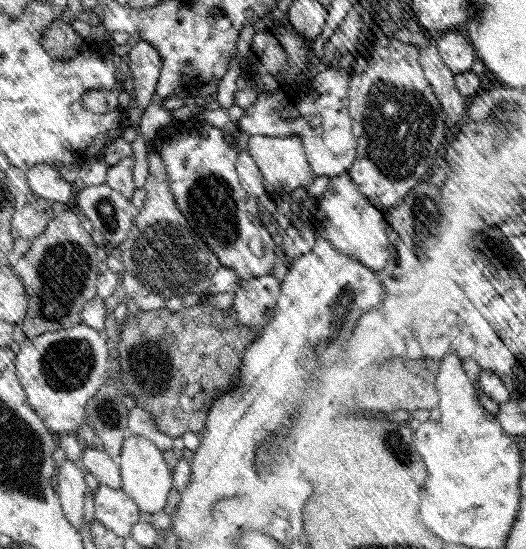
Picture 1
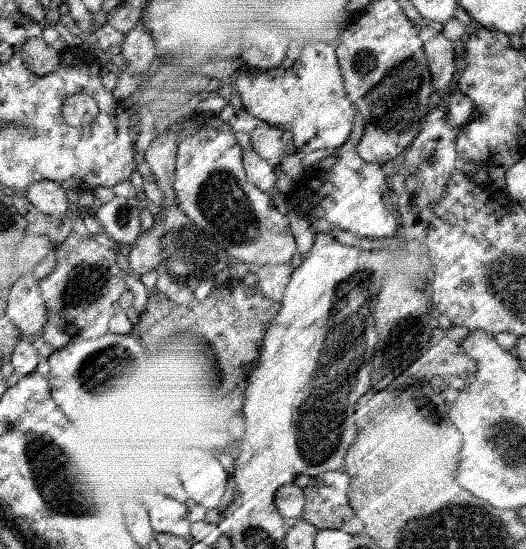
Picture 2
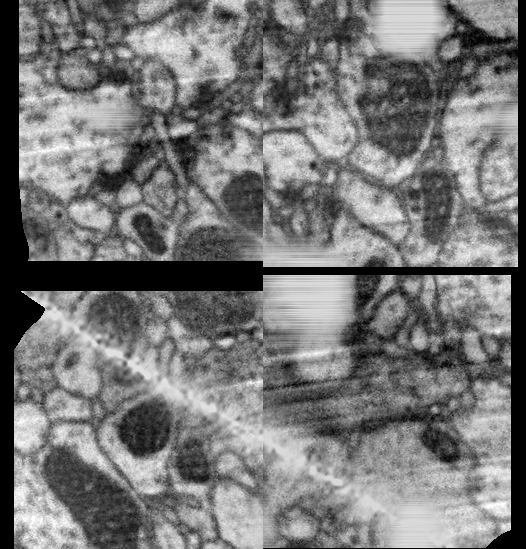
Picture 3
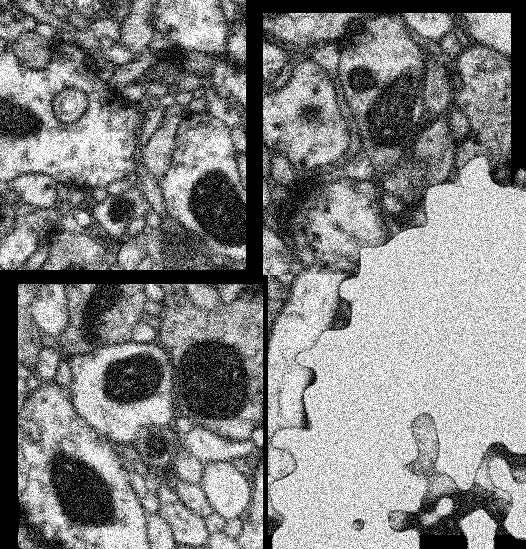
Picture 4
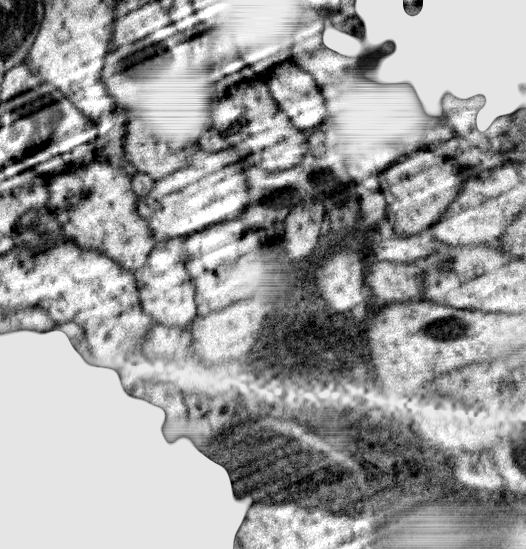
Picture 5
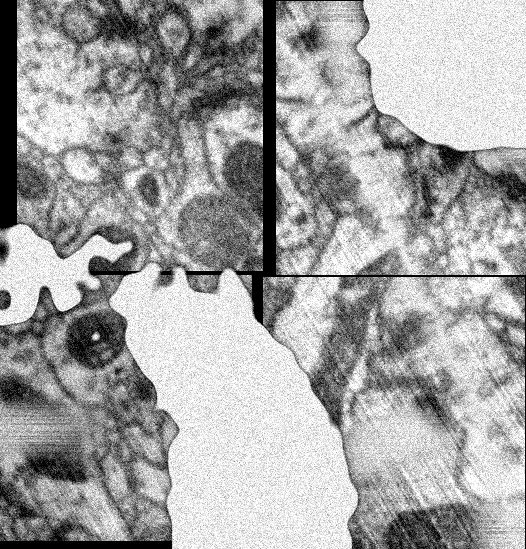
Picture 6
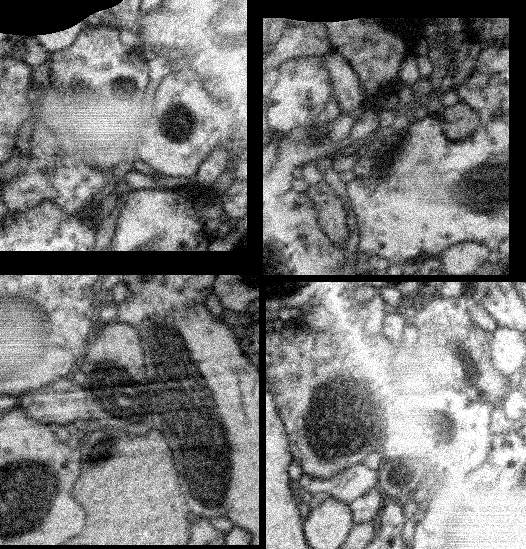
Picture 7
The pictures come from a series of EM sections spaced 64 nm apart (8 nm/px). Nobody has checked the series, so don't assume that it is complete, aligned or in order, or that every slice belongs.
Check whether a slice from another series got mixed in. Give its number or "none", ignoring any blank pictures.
5

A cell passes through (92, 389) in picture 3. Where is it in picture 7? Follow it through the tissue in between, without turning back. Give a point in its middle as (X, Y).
(508, 347)

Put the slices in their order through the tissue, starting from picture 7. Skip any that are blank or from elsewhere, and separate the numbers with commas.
7, 4, 2, 6, 1, 3

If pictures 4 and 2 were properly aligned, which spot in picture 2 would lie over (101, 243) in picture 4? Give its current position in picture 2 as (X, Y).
(110, 248)

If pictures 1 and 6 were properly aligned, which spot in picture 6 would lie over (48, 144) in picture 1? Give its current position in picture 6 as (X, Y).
(81, 129)

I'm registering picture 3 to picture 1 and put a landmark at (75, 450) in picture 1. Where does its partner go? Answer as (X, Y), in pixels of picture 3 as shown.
(168, 509)

